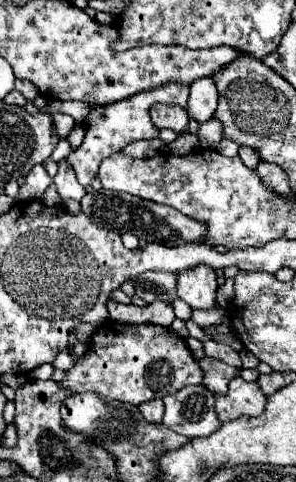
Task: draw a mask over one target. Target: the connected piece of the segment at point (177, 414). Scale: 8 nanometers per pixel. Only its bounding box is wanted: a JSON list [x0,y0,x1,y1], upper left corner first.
[163,386,221,438]

